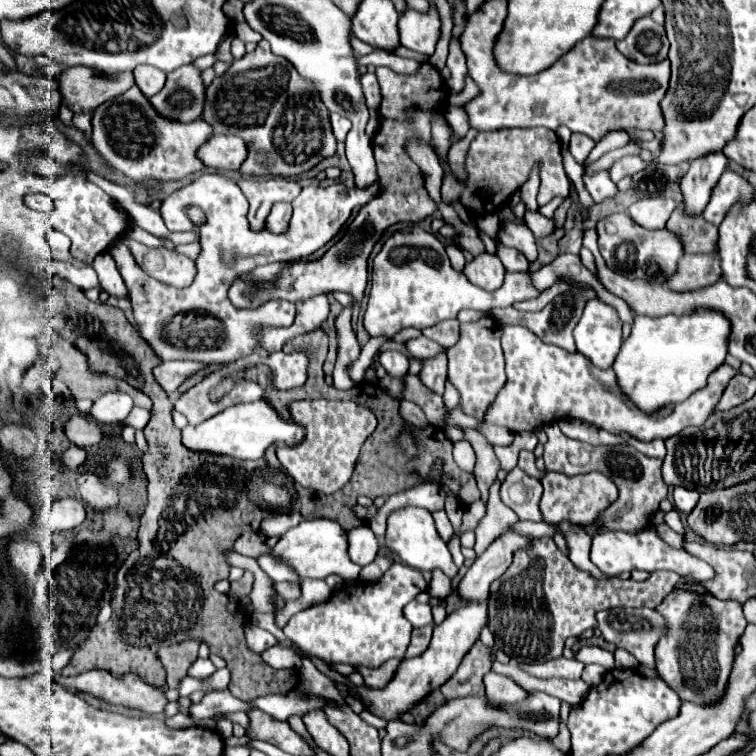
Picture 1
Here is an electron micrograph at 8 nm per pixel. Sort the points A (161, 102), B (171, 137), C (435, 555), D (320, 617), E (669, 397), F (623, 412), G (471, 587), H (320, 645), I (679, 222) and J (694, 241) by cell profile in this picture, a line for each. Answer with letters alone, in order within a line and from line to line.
A
B
C
D H
E
F
G
I J

